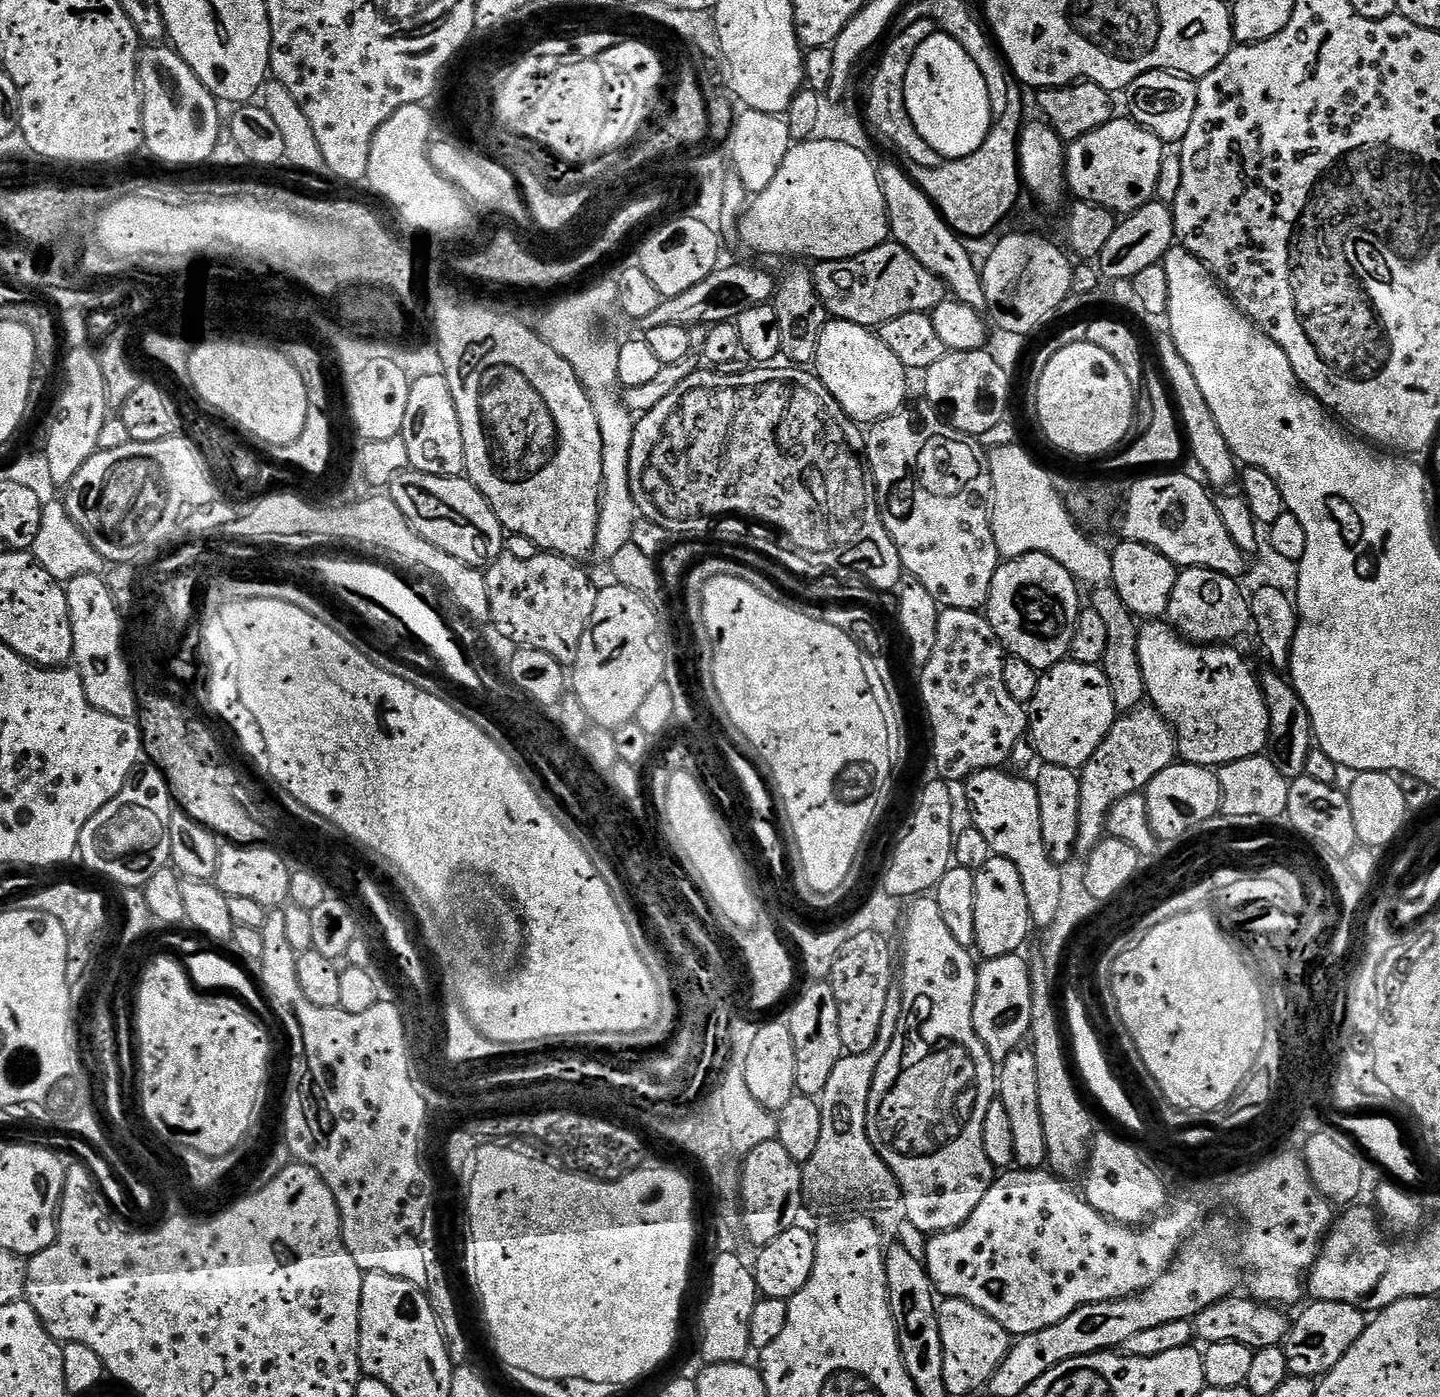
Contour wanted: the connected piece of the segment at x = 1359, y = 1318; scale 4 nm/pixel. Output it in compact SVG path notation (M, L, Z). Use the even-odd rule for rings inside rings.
M1312 1300L1309 1305L1297 1320L1295 1317L1291 1321L1282 1347L1286 1354L1286 1366L1291 1375L1323 1378L1328 1375L1331 1368L1338 1366L1346 1350L1350 1350L1350 1346L1358 1342L1366 1327L1366 1316L1354 1304Z

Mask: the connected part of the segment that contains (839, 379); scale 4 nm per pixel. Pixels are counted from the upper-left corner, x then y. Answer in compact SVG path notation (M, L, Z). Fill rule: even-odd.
M832 318L824 325L818 338L814 374L823 382L826 390L830 390L845 414L861 426L871 426L876 421L885 420L886 417L901 411L905 407L904 399L909 399L910 396L909 369L904 368L902 362L898 362L898 358L890 351L890 346L886 346L886 342L882 342L873 329L863 328L854 322Z

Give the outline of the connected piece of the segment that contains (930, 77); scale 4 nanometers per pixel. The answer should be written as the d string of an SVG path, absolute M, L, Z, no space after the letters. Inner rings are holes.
M936 30L917 48L906 71L906 110L918 134L945 161L959 162L980 150L992 133L994 113L982 68L961 41Z

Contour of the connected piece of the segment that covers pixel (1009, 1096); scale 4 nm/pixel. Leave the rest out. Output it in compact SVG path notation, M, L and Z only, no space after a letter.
M1031 1047L1017 1048L999 1065L998 1103L1006 1106L1006 1114L1010 1116L1010 1130L1014 1132L1015 1163L1024 1170L1044 1168L1048 1158L1046 1138L1043 1136L1042 1114L1039 1113L1036 1082L1035 1056Z

